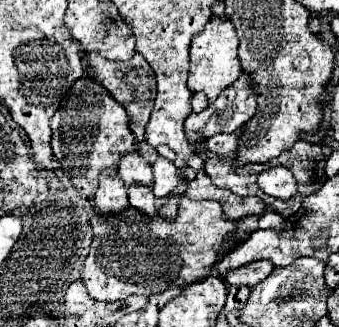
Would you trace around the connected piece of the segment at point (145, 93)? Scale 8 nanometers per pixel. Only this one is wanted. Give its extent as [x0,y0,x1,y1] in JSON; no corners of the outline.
[87,53,157,141]

